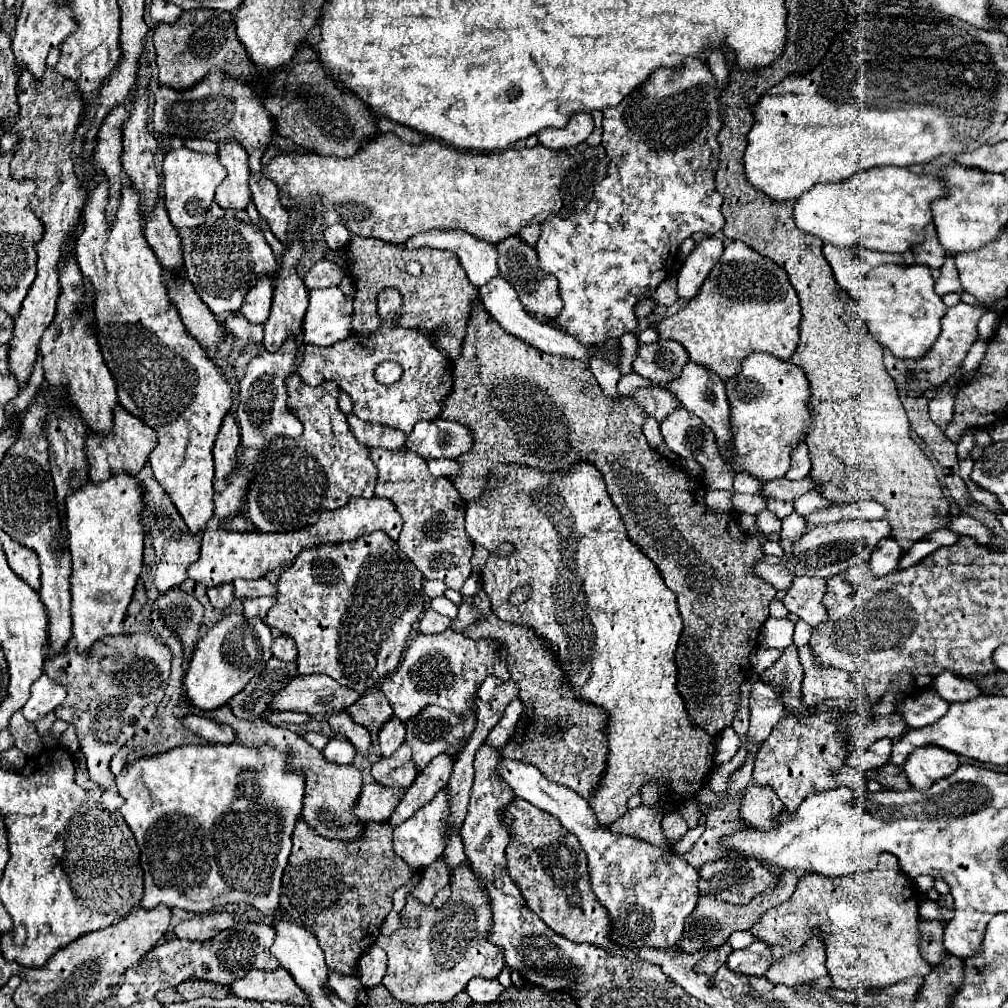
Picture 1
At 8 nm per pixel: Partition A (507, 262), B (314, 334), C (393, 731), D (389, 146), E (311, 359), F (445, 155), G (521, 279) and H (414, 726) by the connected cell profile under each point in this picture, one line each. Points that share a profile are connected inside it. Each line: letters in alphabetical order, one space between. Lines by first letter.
A G
B
C
D F
E
H

